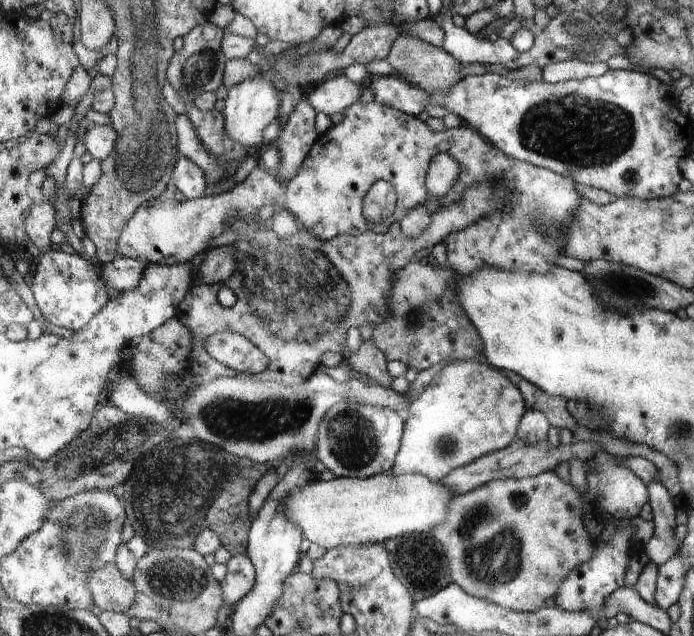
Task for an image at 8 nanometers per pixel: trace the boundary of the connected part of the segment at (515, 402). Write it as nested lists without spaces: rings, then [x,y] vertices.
[[[453,361],[432,378],[420,396],[409,404],[402,444],[391,474],[422,474],[441,481],[452,470],[468,466],[487,454],[506,448],[523,418],[524,398],[515,384],[488,363]]]

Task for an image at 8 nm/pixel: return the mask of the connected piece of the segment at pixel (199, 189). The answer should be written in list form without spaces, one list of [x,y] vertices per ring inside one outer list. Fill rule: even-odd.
[[[186,157],[176,161],[174,184],[189,199],[197,199],[208,194],[207,182],[203,170]]]

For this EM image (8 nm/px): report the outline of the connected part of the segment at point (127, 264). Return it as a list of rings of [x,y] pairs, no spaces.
[[[119,255],[114,261],[99,266],[104,286],[107,286],[111,294],[138,288],[138,282],[140,282],[147,264],[142,260]]]

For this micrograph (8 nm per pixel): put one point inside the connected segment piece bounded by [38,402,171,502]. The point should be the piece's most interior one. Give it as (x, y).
(102, 456)

